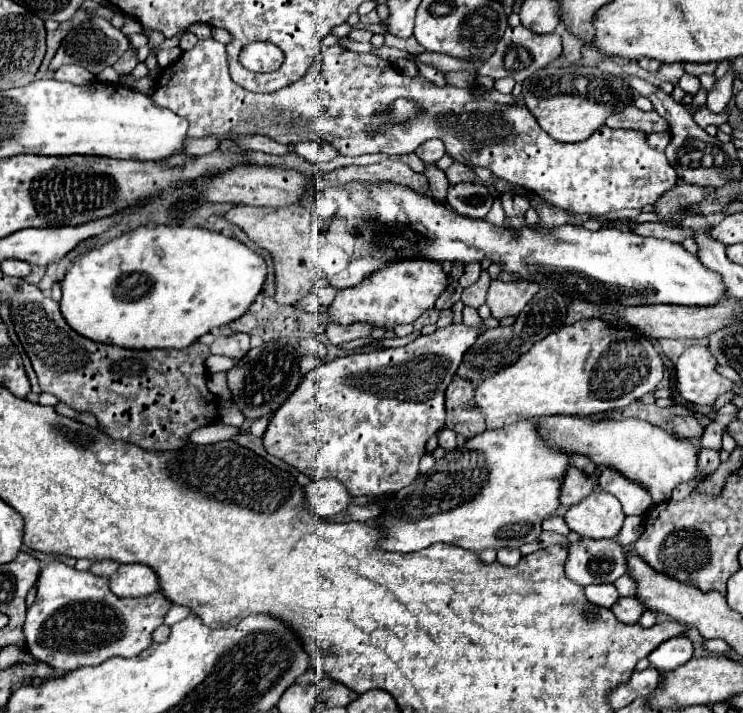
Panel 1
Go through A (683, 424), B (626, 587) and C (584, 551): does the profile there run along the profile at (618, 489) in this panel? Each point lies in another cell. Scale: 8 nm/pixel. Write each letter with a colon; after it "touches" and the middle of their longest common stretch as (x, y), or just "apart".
A: apart
B: apart
C: apart

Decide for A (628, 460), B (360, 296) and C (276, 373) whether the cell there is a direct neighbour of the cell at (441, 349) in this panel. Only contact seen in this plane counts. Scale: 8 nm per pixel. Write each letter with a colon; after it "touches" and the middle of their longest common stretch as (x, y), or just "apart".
A: apart
B: apart
C: touches (290, 394)

